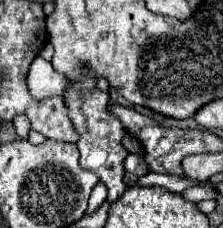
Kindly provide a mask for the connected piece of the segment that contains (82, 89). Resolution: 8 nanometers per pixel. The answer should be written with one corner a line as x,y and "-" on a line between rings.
87,70
83,72
83,76
79,80
71,80
67,78
67,92
63,92
63,100
69,108
69,118
75,124
77,132
79,132
79,164
83,170
95,172
95,176
99,176
99,180
107,186
109,194
107,194
107,202
115,202
123,192
125,192
125,184
123,184
123,160
127,158
127,150
123,146
123,136
125,130
121,126
121,122
111,116
107,112
107,104
109,104
109,96
101,90
97,90
97,78
95,72

